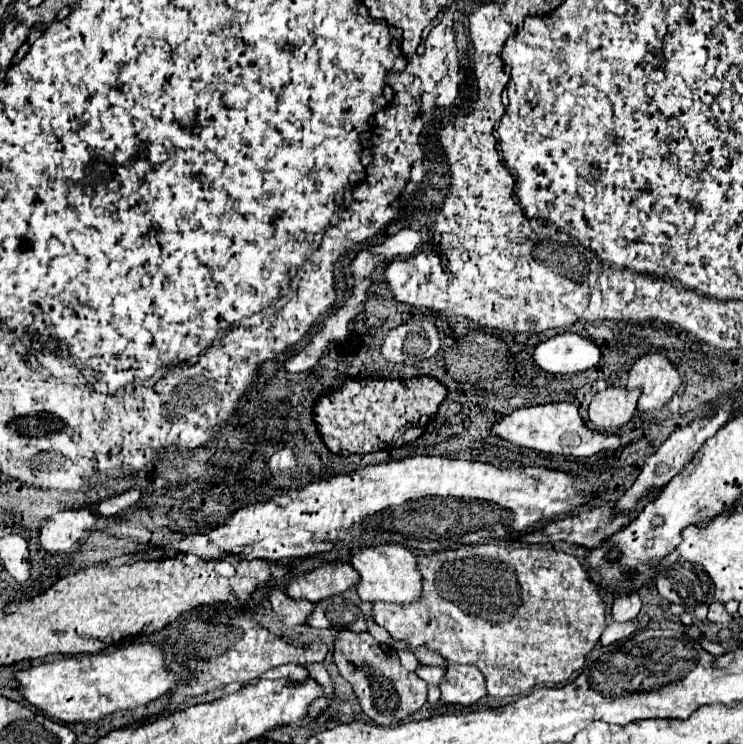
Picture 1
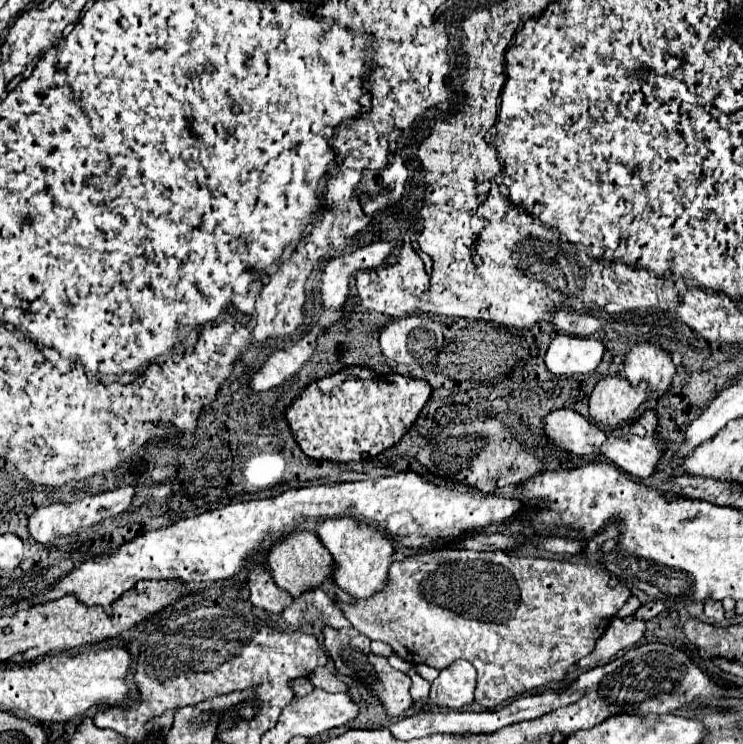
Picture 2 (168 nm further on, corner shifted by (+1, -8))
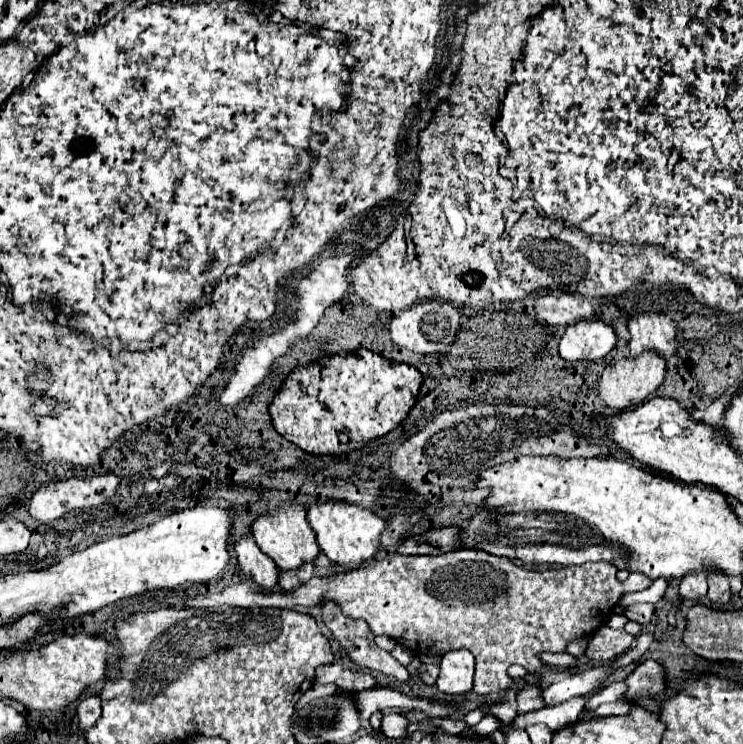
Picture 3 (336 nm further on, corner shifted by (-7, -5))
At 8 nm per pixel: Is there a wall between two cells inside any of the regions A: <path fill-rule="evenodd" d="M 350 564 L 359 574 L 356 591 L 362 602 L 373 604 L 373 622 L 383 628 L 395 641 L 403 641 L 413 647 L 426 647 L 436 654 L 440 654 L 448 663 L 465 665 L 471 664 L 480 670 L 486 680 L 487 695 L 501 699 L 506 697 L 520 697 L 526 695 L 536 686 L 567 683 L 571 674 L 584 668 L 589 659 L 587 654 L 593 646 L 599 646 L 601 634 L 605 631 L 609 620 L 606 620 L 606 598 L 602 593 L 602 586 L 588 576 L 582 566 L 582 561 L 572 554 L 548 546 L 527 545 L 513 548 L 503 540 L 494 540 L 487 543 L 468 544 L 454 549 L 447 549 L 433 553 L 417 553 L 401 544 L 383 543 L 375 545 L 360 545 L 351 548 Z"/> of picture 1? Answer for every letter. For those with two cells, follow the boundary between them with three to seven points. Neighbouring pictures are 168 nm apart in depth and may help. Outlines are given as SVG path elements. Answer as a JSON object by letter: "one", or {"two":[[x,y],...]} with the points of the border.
{"A":{"two":[[417,553],[416,570],[421,578],[418,597],[409,603],[381,600],[371,602]]}}

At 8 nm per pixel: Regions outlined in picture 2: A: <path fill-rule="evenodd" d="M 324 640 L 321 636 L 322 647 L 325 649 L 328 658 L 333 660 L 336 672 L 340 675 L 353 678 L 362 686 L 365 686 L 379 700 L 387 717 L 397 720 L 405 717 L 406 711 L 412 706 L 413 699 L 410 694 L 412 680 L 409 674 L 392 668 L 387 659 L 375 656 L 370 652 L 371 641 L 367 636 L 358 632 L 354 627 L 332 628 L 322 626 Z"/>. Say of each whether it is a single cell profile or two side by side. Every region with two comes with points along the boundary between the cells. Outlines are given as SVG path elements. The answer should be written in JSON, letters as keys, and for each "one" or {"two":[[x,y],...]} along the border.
{"A":"one"}

